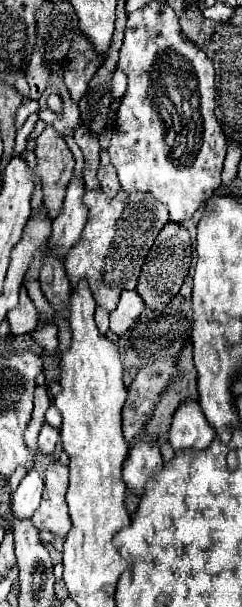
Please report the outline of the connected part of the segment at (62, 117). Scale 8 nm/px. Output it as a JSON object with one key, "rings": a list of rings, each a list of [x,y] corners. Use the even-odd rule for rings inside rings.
{"rings":[[[58,77],[56,87],[58,87],[58,95],[60,95],[60,99],[62,99],[62,111],[60,111],[60,113],[54,113],[54,111],[50,111],[50,109],[40,109],[38,115],[40,115],[40,119],[42,119],[46,125],[54,127],[54,129],[58,131],[58,135],[64,135],[66,131],[70,131],[70,133],[74,135],[74,131],[76,131],[76,127],[78,127],[78,123],[80,123],[78,105],[70,99],[68,89],[66,89],[62,77]]]}

